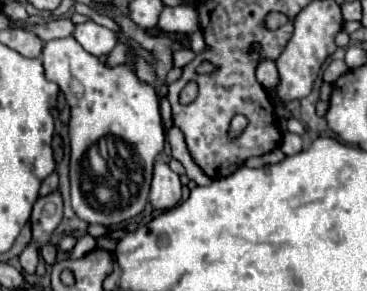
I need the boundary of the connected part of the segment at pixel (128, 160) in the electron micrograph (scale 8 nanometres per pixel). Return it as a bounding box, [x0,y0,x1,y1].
[41,36,165,228]

